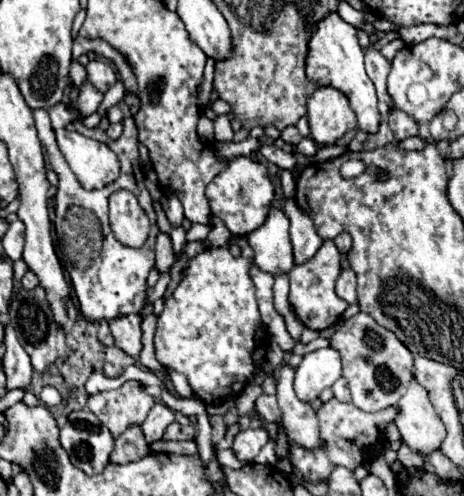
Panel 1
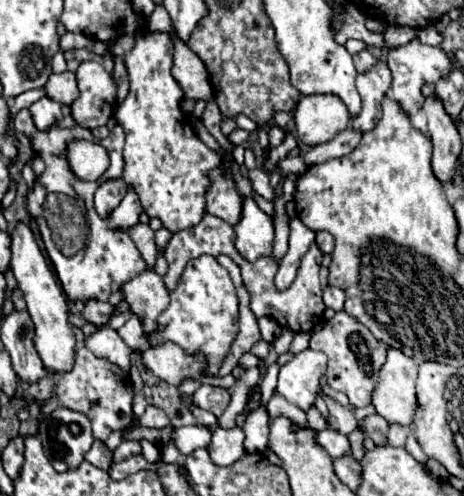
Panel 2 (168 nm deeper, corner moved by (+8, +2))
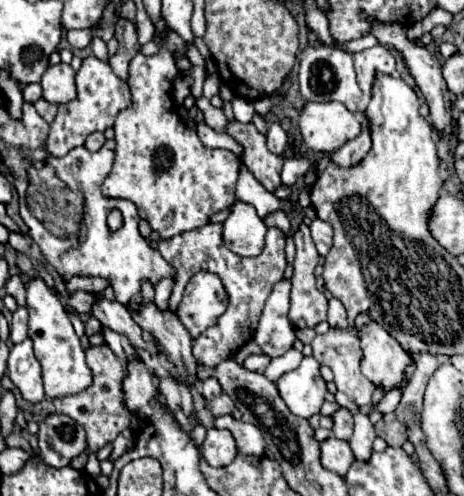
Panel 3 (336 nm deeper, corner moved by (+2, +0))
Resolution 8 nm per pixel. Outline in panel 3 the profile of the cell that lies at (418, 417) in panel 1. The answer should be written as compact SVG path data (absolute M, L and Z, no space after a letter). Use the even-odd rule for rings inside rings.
M368 316L356 318L356 332L364 350L362 374L384 394L398 388L406 368L412 364L410 354Z

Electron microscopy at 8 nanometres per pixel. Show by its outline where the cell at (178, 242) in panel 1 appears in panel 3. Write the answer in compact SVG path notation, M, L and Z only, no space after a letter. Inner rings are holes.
M166 276L166 280L160 280L156 284L156 296L154 296L154 302L158 308L166 308L168 306L168 298L170 298L170 292L172 292L172 286L174 286L174 280L170 280Z

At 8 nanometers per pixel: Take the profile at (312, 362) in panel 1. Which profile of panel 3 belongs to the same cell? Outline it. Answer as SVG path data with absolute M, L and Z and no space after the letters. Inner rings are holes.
M306 356L302 364L286 372L278 382L278 392L290 412L302 418L320 414L320 406L326 396L326 382L320 376L320 362L314 356Z

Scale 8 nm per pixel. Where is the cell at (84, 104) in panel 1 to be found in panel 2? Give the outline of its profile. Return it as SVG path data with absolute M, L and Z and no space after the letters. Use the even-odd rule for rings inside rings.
M66 70L62 74L50 74L48 82L42 88L46 92L46 96L54 102L62 102L66 106L70 106L76 98L78 98L78 86L76 86L76 76Z

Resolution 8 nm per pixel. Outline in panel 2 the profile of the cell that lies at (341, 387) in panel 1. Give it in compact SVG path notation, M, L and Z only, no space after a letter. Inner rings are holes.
M324 396L324 400L326 400L328 412L330 412L330 416L328 416L328 420L326 420L328 428L332 428L332 430L336 430L336 432L340 432L340 434L350 434L352 430L356 430L358 420L354 418L354 414L352 414L350 408L342 406L340 402L336 402L336 400L328 398L328 396Z

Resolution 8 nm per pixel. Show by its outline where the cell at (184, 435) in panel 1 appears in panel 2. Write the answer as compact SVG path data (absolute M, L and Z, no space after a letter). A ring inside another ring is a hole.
M122 442L114 452L112 452L112 462L122 462L134 454L140 454L142 448L138 442Z

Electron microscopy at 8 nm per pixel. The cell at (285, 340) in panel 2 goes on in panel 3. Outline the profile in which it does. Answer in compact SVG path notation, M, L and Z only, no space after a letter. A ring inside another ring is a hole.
M265 354L251 355L245 360L243 366L252 372L263 374L271 360L272 358Z

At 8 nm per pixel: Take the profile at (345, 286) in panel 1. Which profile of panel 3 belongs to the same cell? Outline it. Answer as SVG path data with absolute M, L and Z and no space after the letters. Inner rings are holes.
M338 298L328 300L328 324L338 326L338 328L348 328L346 310L344 310L344 304Z

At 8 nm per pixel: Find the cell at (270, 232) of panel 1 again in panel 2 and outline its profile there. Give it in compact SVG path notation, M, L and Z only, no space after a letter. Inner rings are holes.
M252 198L244 200L242 214L238 224L234 226L236 232L236 250L246 260L256 260L264 254L272 252L274 244L274 222L268 214L264 214Z

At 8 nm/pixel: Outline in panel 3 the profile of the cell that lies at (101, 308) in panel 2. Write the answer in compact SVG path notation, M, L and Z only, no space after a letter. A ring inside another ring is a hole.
M76 292L70 296L68 304L78 312L78 314L90 314L90 308L94 306L94 296L90 292Z

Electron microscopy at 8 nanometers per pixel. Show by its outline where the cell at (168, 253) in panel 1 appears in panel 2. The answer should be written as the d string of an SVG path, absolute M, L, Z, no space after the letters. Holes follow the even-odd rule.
M142 272L130 282L120 286L120 292L124 294L124 302L128 304L128 310L142 318L142 330L146 334L158 332L164 326L158 322L158 316L168 308L170 296L164 286L164 280L156 272Z

